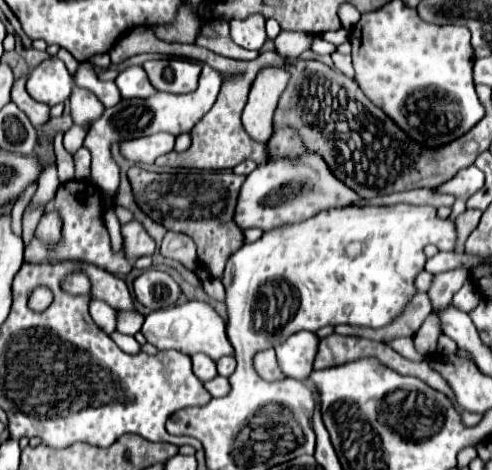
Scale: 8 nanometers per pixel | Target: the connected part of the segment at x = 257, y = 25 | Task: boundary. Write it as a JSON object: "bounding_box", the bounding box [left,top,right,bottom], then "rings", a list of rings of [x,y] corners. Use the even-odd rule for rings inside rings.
{"bounding_box":[230,15,266,49],"rings":[[[250,15],[246,19],[232,19],[230,21],[230,35],[232,41],[244,49],[260,49],[264,45],[266,31],[264,31],[264,17]]]}

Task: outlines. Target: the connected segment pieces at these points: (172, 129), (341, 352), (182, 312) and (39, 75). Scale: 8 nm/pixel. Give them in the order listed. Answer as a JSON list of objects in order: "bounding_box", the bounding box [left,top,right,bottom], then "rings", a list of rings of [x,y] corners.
[{"bounding_box":[84,65,226,195],"rings":[[[204,65],[199,76],[198,89],[192,91],[192,93],[184,93],[184,95],[156,93],[156,95],[150,95],[146,99],[122,99],[116,107],[106,109],[102,113],[102,117],[92,123],[92,127],[90,127],[90,131],[84,139],[84,147],[92,155],[92,183],[102,193],[112,195],[118,189],[120,169],[110,155],[110,145],[126,141],[126,139],[154,135],[154,133],[160,133],[160,131],[166,131],[166,133],[172,133],[172,135],[188,133],[210,111],[210,107],[214,105],[224,81],[226,81],[224,73]]]},{"bounding_box":[314,335,456,405],"rings":[[[330,335],[326,339],[320,341],[320,349],[318,349],[318,355],[316,355],[316,361],[314,361],[314,369],[328,369],[328,367],[338,367],[338,365],[344,365],[344,363],[350,363],[350,361],[356,361],[360,357],[376,357],[378,361],[382,361],[386,367],[402,373],[402,375],[412,375],[412,377],[418,377],[422,379],[424,383],[428,383],[430,387],[446,393],[452,403],[456,405],[456,399],[454,399],[454,393],[450,391],[450,387],[446,385],[446,381],[434,373],[434,369],[428,365],[428,363],[414,363],[414,361],[408,361],[404,359],[400,353],[396,353],[392,347],[388,347],[386,343],[378,343],[378,341],[370,341],[370,339],[362,339],[362,337],[344,337],[344,335]]]},{"bounding_box":[142,301,234,361],"rings":[[[188,301],[170,309],[152,311],[142,325],[142,333],[146,341],[152,343],[156,349],[178,349],[186,355],[206,353],[214,361],[226,355],[234,355],[234,347],[226,335],[224,319],[204,301]]]},{"bounding_box":[26,57,74,107],"rings":[[[50,57],[30,73],[26,81],[26,91],[32,99],[54,107],[56,103],[68,101],[72,85],[74,79],[68,73],[66,65],[58,57]]]}]

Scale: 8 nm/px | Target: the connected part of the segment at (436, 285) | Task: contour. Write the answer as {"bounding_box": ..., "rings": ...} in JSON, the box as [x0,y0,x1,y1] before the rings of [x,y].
{"bounding_box":[428,269,468,309],"rings":[[[452,269],[452,271],[446,271],[446,273],[434,275],[432,285],[428,289],[428,297],[430,297],[432,307],[442,309],[442,307],[450,305],[454,293],[464,285],[466,279],[468,279],[466,269]]]}

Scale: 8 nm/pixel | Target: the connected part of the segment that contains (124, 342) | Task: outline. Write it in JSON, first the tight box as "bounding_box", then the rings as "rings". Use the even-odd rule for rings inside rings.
{"bounding_box":[110,331,140,353],"rings":[[[114,331],[114,333],[110,333],[110,339],[112,339],[124,353],[140,353],[138,341],[136,341],[134,337],[130,337],[130,335],[122,335],[122,333]]]}

